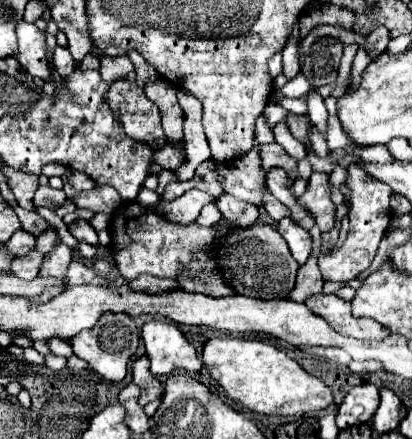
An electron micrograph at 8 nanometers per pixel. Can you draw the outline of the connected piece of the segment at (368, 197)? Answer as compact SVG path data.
M348 168L346 186L350 188L350 196L348 196L350 230L348 230L348 238L344 240L342 248L336 254L318 258L322 278L332 280L332 282L348 282L348 280L356 278L360 272L364 272L370 266L372 258L376 256L378 244L390 226L390 206L388 206L388 200L392 194L390 186L374 180L372 176L366 176L366 172L362 172L362 168Z

